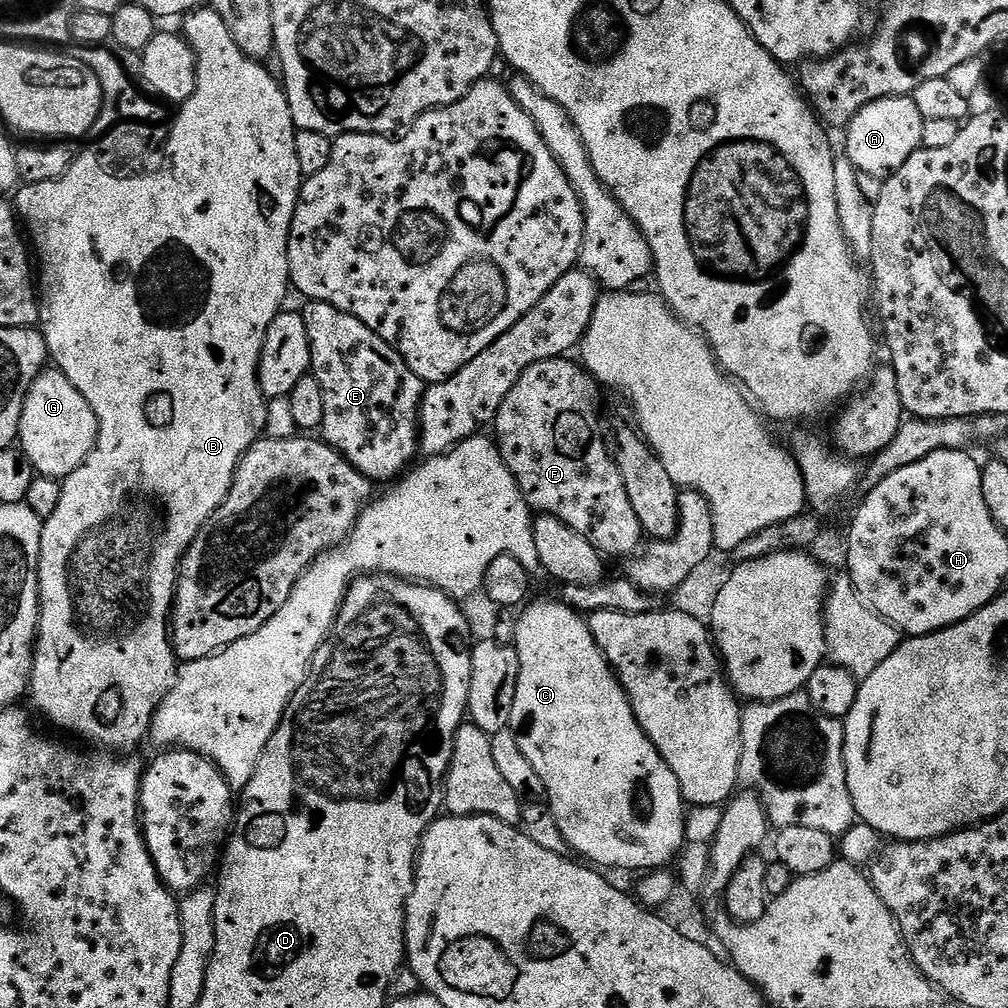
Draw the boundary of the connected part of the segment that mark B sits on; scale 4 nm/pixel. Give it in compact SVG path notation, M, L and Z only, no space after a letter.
M204 6L199 10L187 13L183 17L182 23L184 23L182 35L191 48L196 51L196 89L190 99L179 105L177 112L180 113L174 116L171 121L171 124L176 128L176 136L172 136L172 168L170 171L163 172L160 176L148 176L148 180L112 180L112 176L104 176L104 172L100 172L100 164L96 164L96 160L92 160L92 156L88 156L84 151L81 151L73 159L72 165L66 170L66 174L62 174L62 178L58 178L54 182L24 184L15 193L15 196L17 196L16 200L14 199L17 217L22 221L27 235L30 237L30 244L34 249L35 259L38 261L38 299L40 301L38 328L39 331L44 333L44 341L48 347L51 363L55 365L59 372L66 374L66 378L70 378L70 382L76 387L78 394L82 394L82 398L86 398L86 402L90 402L100 427L94 450L86 458L86 462L82 466L78 466L78 470L74 470L70 475L64 477L62 481L62 502L58 502L54 514L50 514L50 518L44 521L42 550L40 551L40 627L36 630L30 677L30 697L32 696L33 706L46 719L53 720L58 727L65 728L66 731L73 732L74 735L81 736L84 740L89 740L92 743L89 745L99 746L104 750L132 748L135 744L140 744L143 740L146 740L146 737L151 733L152 716L156 713L156 707L164 701L166 694L174 686L178 671L176 649L172 646L170 621L172 619L172 605L176 599L176 577L180 575L180 560L184 557L184 551L188 549L190 542L194 542L194 538L202 530L202 526L220 509L222 502L228 497L228 492L232 489L232 480L236 477L236 467L240 465L240 459L246 455L252 444L255 444L265 435L268 426L268 400L264 391L260 389L260 359L262 358L262 346L266 342L266 330L270 330L270 322L274 322L274 318L285 307L284 299L287 298L288 292L290 293L288 239L290 238L290 226L296 213L296 203L300 197L302 183L298 154L294 151L294 138L298 129L296 123L292 120L290 106L281 81L272 78L261 61L252 60L242 50L238 50L238 42L234 42L226 22L222 22L222 18L211 6Z

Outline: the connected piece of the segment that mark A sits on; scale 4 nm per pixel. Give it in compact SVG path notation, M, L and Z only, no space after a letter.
M891 96L878 102L870 102L870 106L860 110L848 123L848 137L844 140L843 151L857 172L887 178L897 172L922 147L924 121L912 96Z

